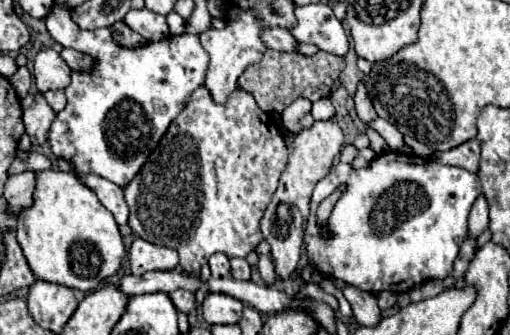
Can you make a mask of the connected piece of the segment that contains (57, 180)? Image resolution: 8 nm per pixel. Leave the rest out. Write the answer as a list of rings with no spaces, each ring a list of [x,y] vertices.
[[[62,170],[38,172],[34,202],[32,202],[32,206],[18,212],[16,240],[28,260],[32,274],[38,280],[62,284],[62,286],[76,288],[82,292],[94,290],[96,284],[100,284],[108,276],[116,274],[120,268],[120,262],[126,254],[118,224],[114,222],[112,214],[102,206],[102,202],[96,198],[96,194],[90,188],[80,184],[76,174],[62,172]]]

